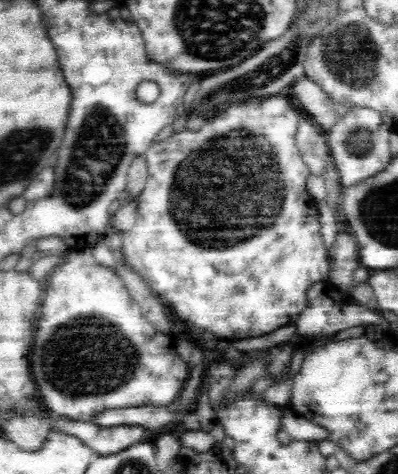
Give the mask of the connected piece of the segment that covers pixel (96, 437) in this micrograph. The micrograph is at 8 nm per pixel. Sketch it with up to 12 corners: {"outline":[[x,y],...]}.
{"outline":[[62,421],[62,431],[98,455],[124,451],[142,426],[98,427]]}

